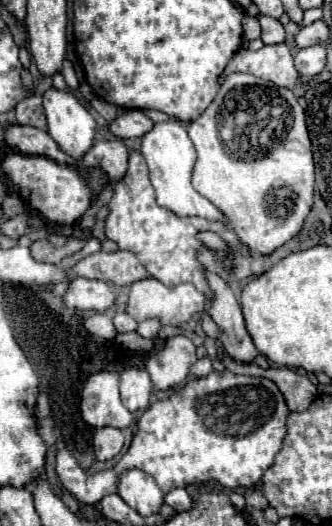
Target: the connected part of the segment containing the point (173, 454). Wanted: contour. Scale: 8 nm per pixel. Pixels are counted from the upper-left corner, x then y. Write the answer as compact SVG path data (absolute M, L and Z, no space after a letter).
M215 370L205 378L189 380L183 390L149 406L137 422L137 434L127 454L113 470L85 474L59 436L55 472L65 490L83 506L97 506L103 496L117 492L117 476L129 468L139 468L153 476L163 492L207 480L217 480L225 488L249 488L273 464L285 438L287 416L289 408L275 382Z

